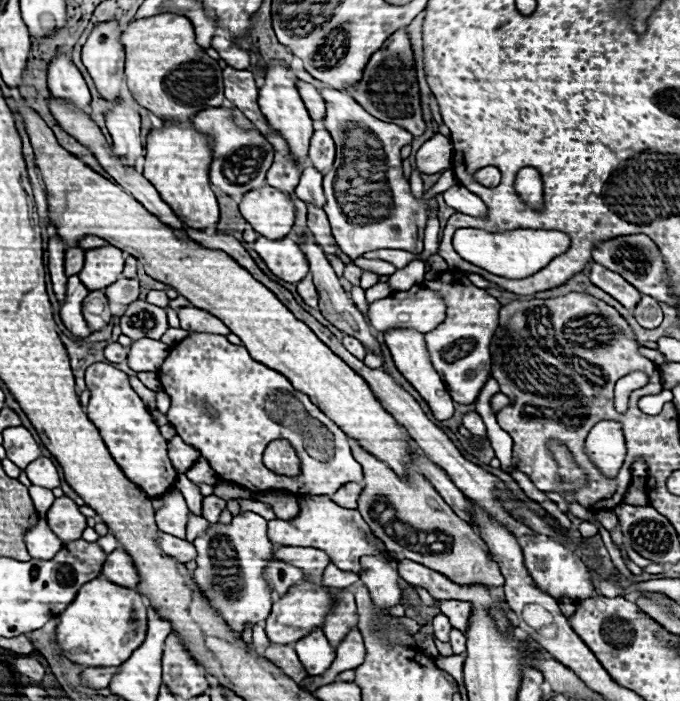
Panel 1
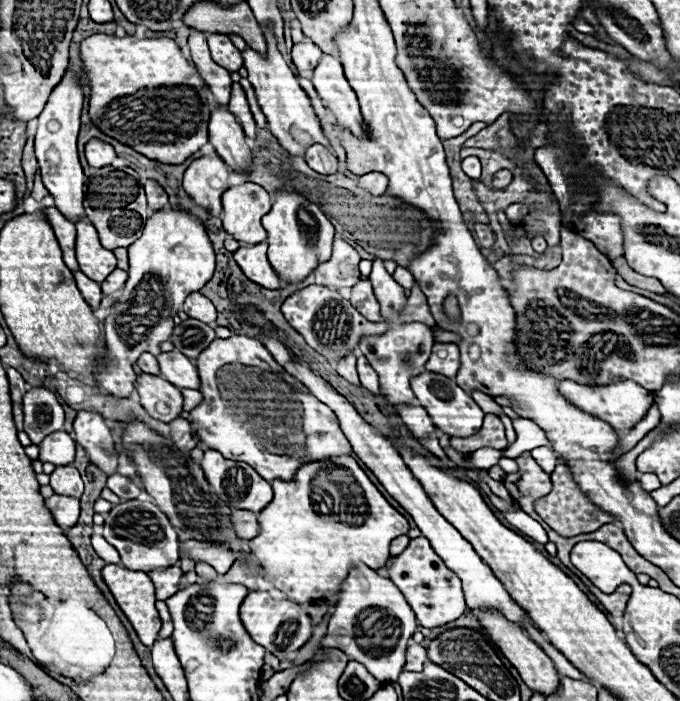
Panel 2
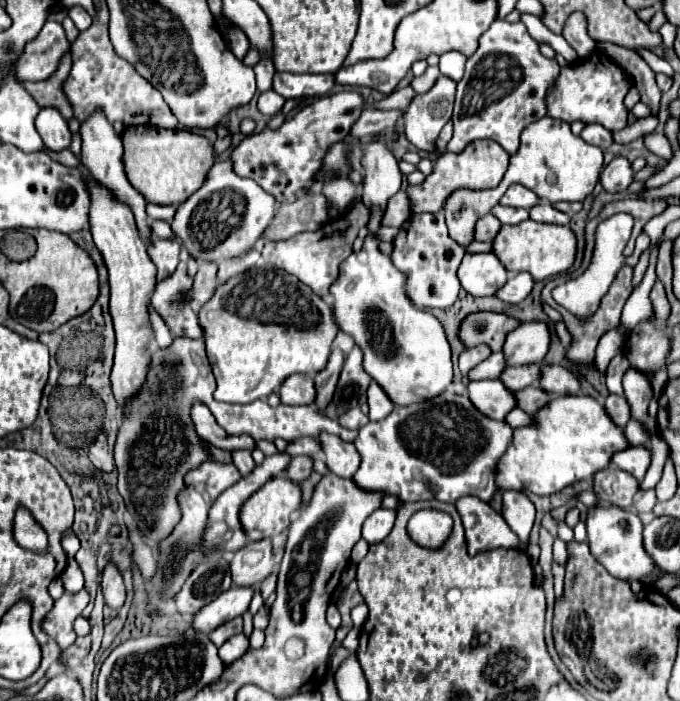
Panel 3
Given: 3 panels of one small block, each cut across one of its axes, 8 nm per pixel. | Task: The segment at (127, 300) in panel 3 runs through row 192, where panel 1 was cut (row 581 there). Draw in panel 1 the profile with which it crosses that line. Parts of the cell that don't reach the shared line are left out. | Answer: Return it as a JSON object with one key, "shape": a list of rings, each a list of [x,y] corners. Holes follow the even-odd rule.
{"shape":[[[96,578],[84,584],[60,614],[56,640],[72,662],[84,666],[120,666],[144,642],[148,628],[146,606],[132,588]]]}

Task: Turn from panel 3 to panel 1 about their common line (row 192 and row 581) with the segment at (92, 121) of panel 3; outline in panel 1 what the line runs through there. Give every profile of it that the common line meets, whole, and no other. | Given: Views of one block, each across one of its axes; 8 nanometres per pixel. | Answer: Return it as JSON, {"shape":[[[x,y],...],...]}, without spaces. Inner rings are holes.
{"shape":[[[116,548],[114,552],[108,554],[104,566],[102,566],[102,576],[106,576],[110,582],[126,586],[126,588],[136,588],[140,576],[136,574],[136,566],[128,552],[124,548]]]}

